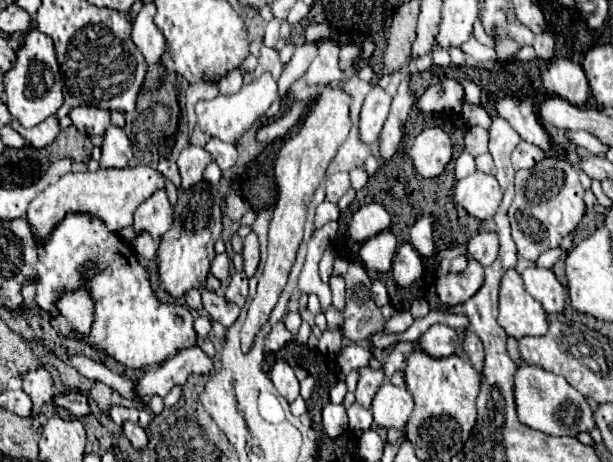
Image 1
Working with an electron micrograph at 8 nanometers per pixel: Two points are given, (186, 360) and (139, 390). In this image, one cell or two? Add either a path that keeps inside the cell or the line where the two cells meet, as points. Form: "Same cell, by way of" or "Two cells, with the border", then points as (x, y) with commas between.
Same cell, by way of (162, 375)

